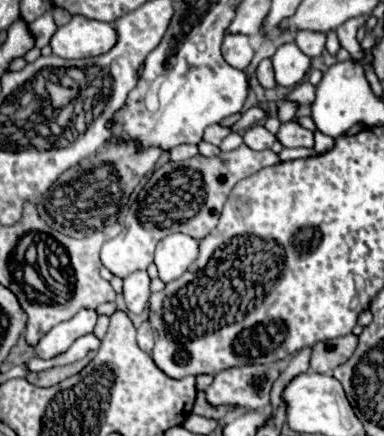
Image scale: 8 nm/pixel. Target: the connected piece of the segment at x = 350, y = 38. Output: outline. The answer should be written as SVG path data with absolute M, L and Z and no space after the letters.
M359 16L359 18L351 18L351 20L347 20L345 24L341 24L335 32L337 32L337 36L339 36L339 42L341 42L341 46L355 58L355 60L363 60L363 52L361 52L361 46L359 46L359 42L357 42L357 28L361 26L361 24L365 24L367 22L367 16Z

